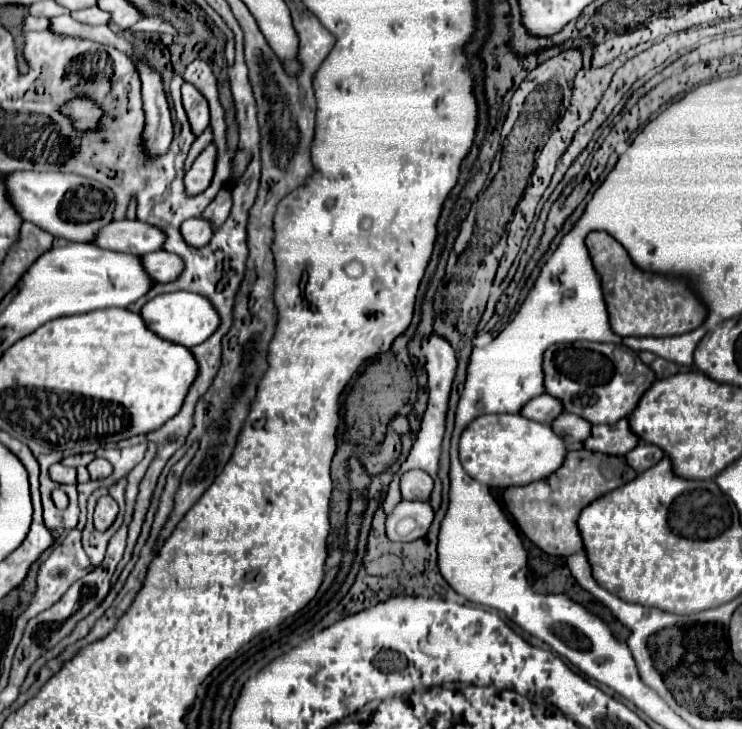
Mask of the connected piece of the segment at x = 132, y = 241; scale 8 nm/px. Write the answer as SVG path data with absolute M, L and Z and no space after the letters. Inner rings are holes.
M118 220L108 224L108 228L104 228L104 232L100 232L94 242L100 248L104 246L108 250L144 256L164 250L166 234L154 224L146 224L140 220Z

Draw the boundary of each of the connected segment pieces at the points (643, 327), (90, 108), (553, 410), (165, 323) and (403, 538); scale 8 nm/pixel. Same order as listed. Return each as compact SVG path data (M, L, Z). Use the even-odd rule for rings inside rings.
M590 232L586 246L602 278L610 324L618 336L676 336L704 324L708 308L686 276L656 274L638 268L626 248L608 232Z
M76 96L60 106L60 114L64 114L78 132L92 132L100 126L104 110L100 104L94 104L92 98Z
M542 394L538 398L532 398L526 406L524 406L524 418L536 420L536 422L546 422L552 424L560 414L564 412L564 406L560 404L560 400L556 400L554 396Z
M172 292L172 294L156 296L142 308L140 314L144 322L148 322L148 328L158 332L158 336L176 344L180 342L182 346L188 346L188 348L208 340L220 326L220 314L212 306L212 302L206 296L200 296L196 292Z
M402 500L386 518L386 534L394 542L412 542L424 538L434 520L434 510L424 502Z

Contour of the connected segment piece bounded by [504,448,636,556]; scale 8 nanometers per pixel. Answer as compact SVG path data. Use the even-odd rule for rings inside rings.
M572 450L568 452L560 472L552 476L526 484L512 486L504 492L504 504L514 516L518 528L544 552L554 556L570 556L584 550L584 542L578 530L580 512L604 496L610 490L616 490L636 478L636 470L626 462L624 456L606 456L592 450Z

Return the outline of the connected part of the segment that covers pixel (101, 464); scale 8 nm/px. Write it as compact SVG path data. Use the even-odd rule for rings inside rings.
M96 458L88 464L88 472L90 472L92 480L100 480L100 478L106 478L108 474L112 474L112 464L104 458Z

